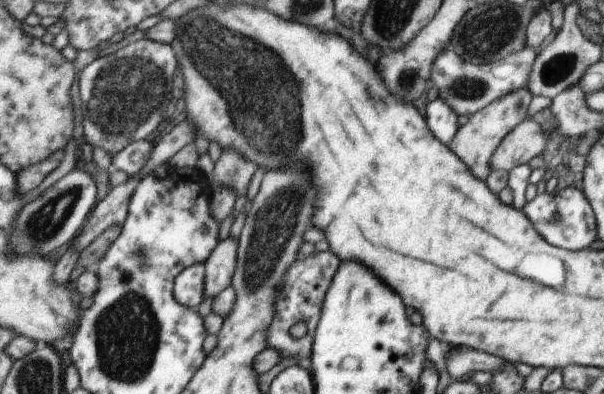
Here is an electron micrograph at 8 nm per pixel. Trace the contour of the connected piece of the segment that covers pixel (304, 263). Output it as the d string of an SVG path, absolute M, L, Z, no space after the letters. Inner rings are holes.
M330 251L313 252L309 257L303 258L302 261L295 263L288 271L288 275L282 277L282 285L280 289L280 295L276 299L276 315L272 322L270 329L268 330L268 345L267 348L276 349L282 358L286 357L296 357L298 359L298 366L306 370L309 370L312 365L313 356L313 344L316 340L317 326L320 324L321 317L324 310L325 297L328 295L330 283L332 283L332 277L334 273L338 271L338 257L332 255ZM298 321L304 321L308 327L308 334L304 339L296 341L290 337L288 331L295 325Z

